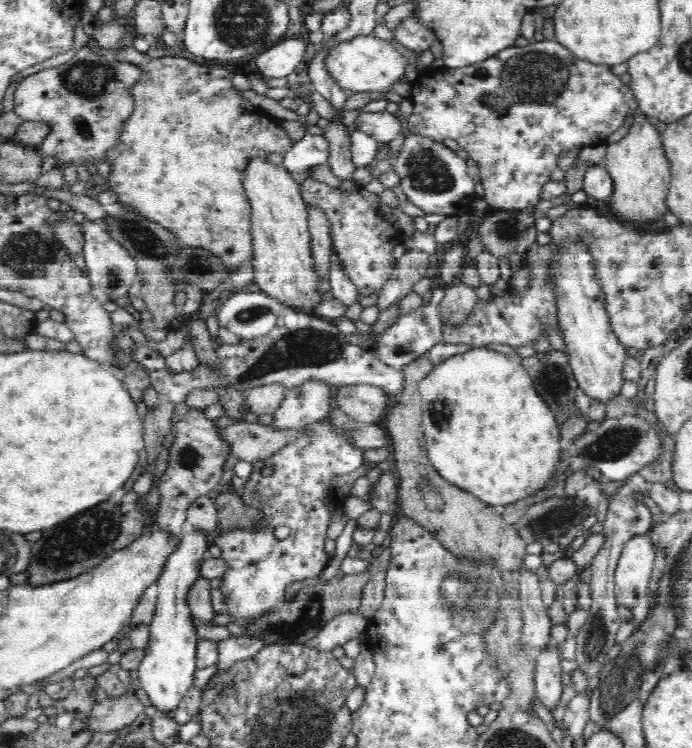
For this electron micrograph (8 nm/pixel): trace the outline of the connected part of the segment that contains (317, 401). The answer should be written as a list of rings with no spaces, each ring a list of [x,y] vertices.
[[[308,380],[286,392],[280,406],[268,418],[273,428],[304,429],[328,417],[330,384]]]

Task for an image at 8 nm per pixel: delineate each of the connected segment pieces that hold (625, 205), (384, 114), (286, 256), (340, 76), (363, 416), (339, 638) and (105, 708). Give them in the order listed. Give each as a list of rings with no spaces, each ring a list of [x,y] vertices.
[[[636,112],[628,133],[621,140],[607,144],[606,156],[602,162],[614,184],[612,208],[614,212],[634,224],[648,220],[658,222],[664,212],[668,212],[666,198],[671,184],[670,161],[666,158],[662,137],[646,115]]]
[[[388,111],[360,112],[355,122],[362,132],[374,137],[379,143],[389,143],[400,136],[400,120]]]
[[[268,157],[254,158],[245,168],[242,180],[246,197],[252,206],[253,281],[262,291],[284,302],[284,306],[312,308],[322,302],[318,283],[312,238],[309,233],[308,207],[298,184],[284,165],[272,164]]]
[[[374,34],[339,42],[329,50],[329,55],[325,58],[327,71],[338,86],[349,93],[388,90],[392,82],[396,82],[404,74],[407,64],[406,58],[398,54],[392,42],[375,37]]]
[[[372,384],[341,386],[336,392],[339,409],[356,422],[376,423],[384,410],[388,410],[389,393]]]
[[[358,610],[335,615],[307,644],[322,652],[344,646],[346,642],[350,642],[353,638],[363,636],[368,620],[369,618],[360,615]]]
[[[128,689],[118,699],[106,699],[95,704],[89,713],[90,729],[95,732],[120,731],[134,722],[139,714],[144,713],[145,707],[137,698],[136,692]]]

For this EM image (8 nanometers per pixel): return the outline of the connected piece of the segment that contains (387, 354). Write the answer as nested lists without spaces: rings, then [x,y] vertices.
[[[435,288],[428,305],[422,305],[420,308],[413,310],[413,312],[400,316],[392,326],[382,335],[378,336],[376,340],[377,347],[374,353],[379,360],[392,368],[401,369],[410,361],[418,357],[424,357],[432,346],[436,346],[436,344],[440,343],[444,321],[442,320],[438,306],[444,296],[444,289]]]

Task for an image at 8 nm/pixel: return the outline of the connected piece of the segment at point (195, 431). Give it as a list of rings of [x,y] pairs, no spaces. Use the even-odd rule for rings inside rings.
[[[189,410],[190,414],[184,416],[178,424],[176,424],[176,440],[169,448],[168,470],[159,479],[159,491],[161,492],[160,504],[156,512],[156,528],[165,529],[172,536],[182,537],[182,526],[186,522],[187,508],[200,495],[207,495],[211,490],[216,488],[222,476],[225,462],[229,455],[229,441],[224,436],[219,435],[219,430],[212,424],[212,420],[204,418],[201,410]]]

